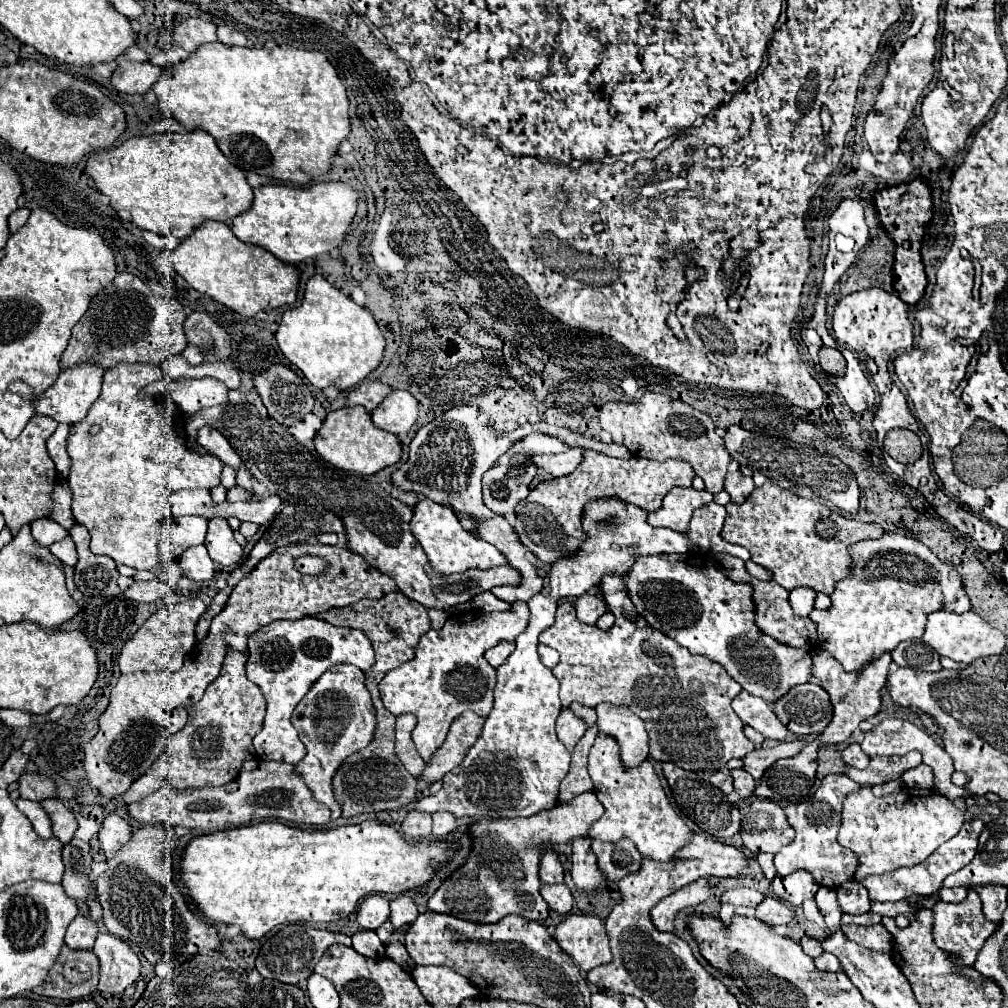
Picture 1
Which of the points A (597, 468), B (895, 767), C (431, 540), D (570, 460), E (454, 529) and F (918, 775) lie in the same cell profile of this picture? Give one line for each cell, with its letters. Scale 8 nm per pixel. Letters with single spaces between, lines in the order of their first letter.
A
B
C E
D
F

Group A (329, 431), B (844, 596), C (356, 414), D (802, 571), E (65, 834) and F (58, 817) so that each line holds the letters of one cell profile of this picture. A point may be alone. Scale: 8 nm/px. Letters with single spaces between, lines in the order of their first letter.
A C
B
D
E F

